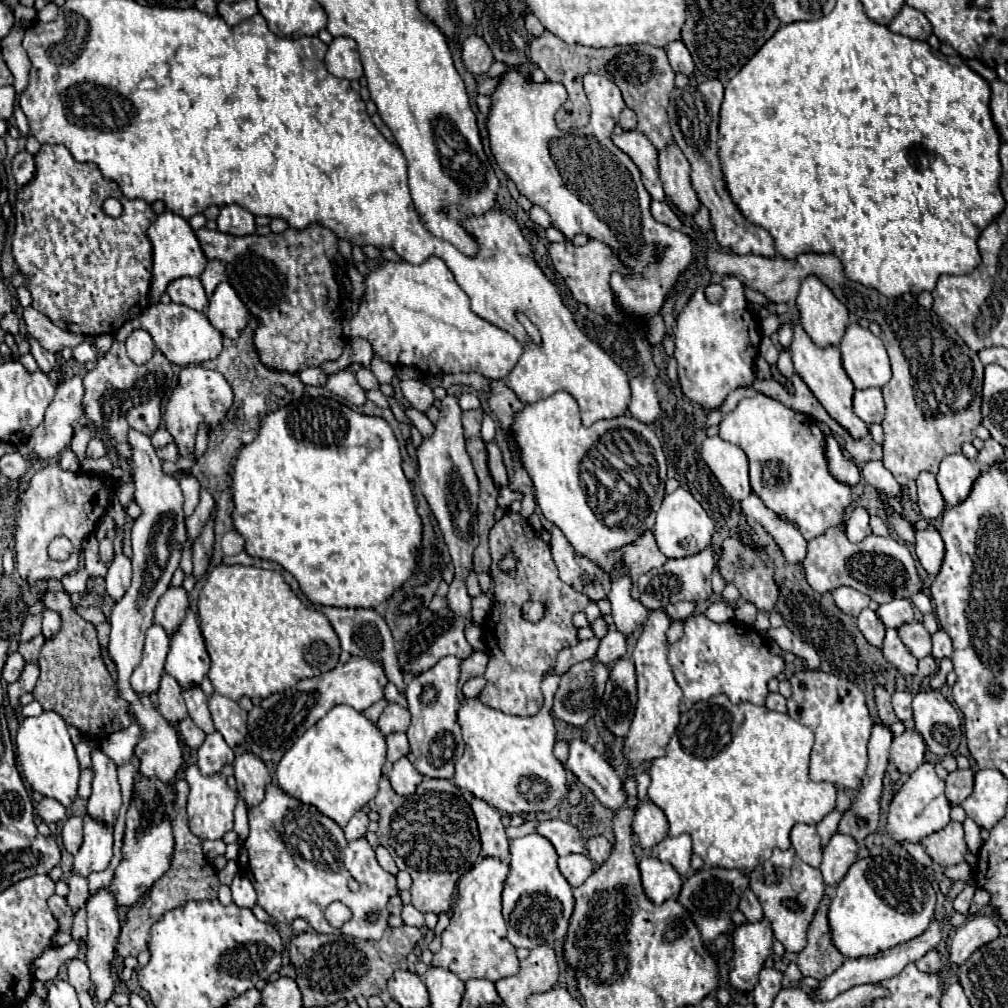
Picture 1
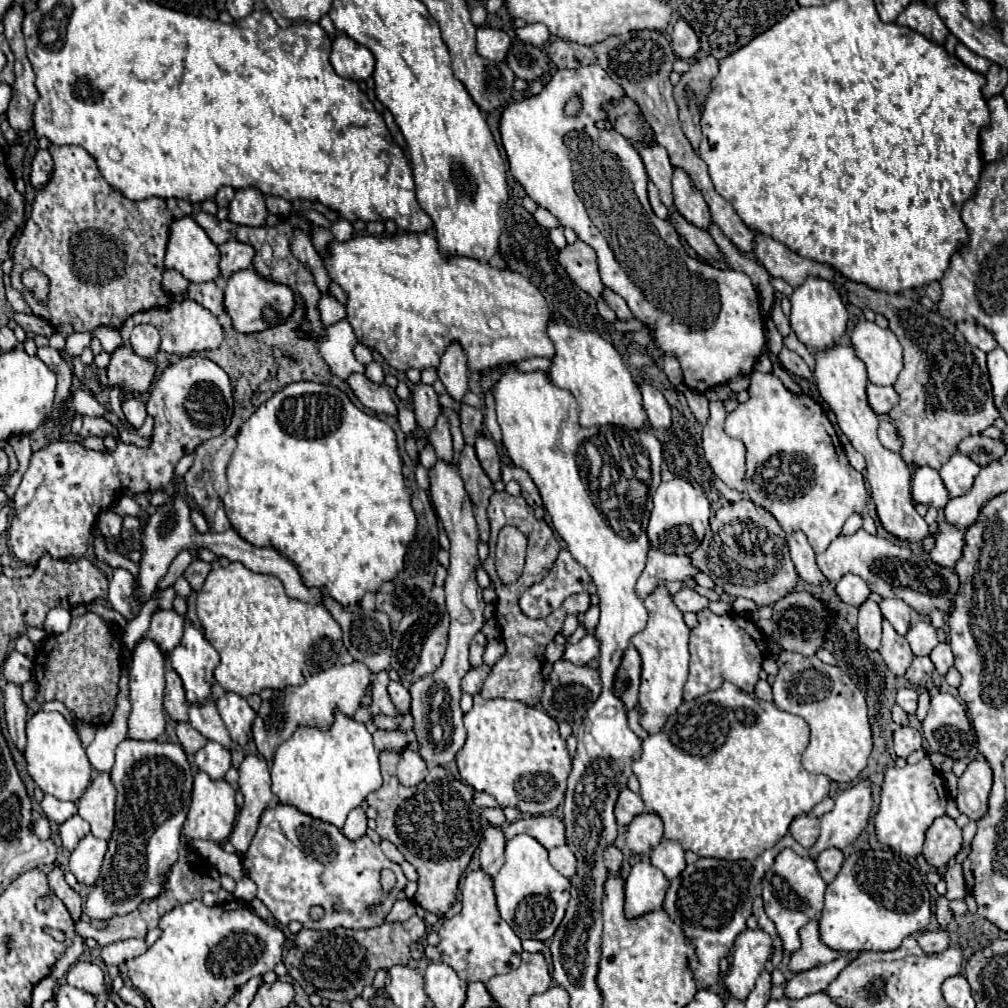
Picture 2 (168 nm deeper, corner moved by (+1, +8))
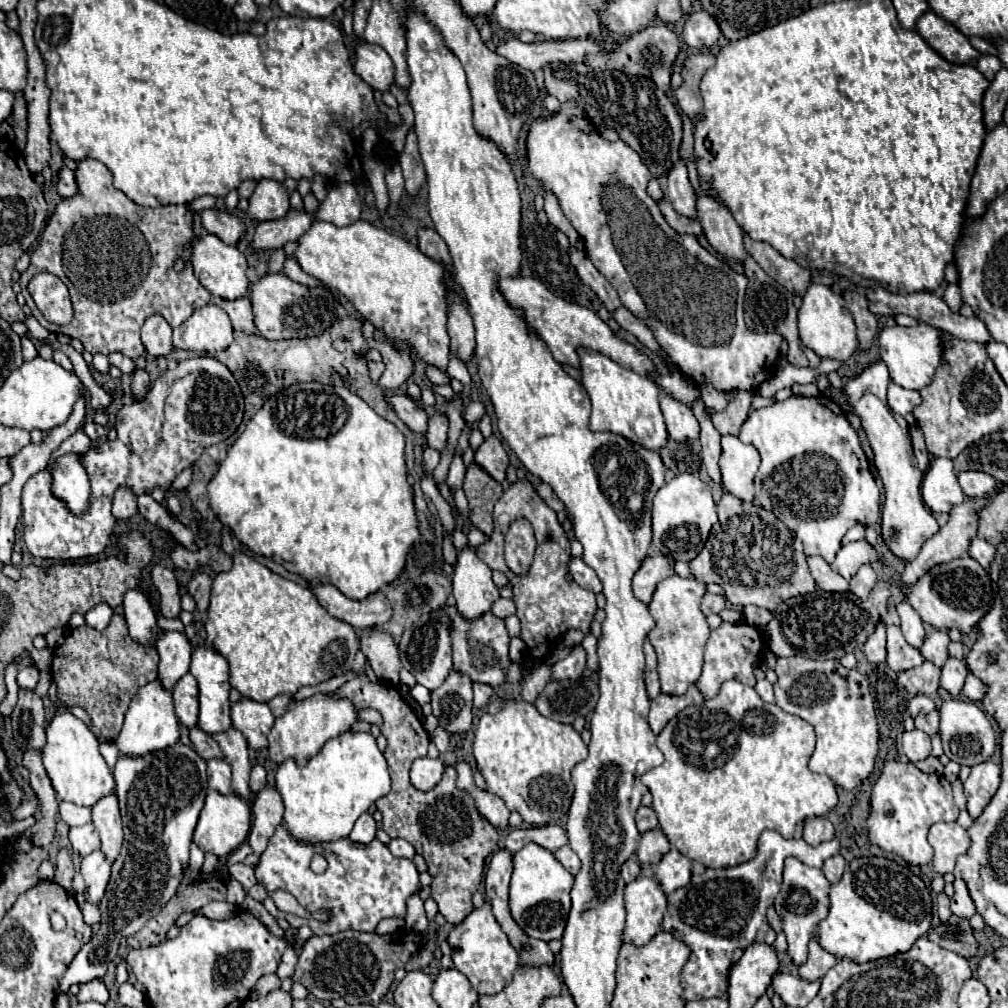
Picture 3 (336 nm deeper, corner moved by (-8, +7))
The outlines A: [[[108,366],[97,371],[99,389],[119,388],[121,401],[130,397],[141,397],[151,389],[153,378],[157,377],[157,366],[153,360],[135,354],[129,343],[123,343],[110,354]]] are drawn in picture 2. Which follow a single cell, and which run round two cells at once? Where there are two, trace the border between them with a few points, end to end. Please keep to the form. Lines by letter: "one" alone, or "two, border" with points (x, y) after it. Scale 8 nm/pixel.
A: one

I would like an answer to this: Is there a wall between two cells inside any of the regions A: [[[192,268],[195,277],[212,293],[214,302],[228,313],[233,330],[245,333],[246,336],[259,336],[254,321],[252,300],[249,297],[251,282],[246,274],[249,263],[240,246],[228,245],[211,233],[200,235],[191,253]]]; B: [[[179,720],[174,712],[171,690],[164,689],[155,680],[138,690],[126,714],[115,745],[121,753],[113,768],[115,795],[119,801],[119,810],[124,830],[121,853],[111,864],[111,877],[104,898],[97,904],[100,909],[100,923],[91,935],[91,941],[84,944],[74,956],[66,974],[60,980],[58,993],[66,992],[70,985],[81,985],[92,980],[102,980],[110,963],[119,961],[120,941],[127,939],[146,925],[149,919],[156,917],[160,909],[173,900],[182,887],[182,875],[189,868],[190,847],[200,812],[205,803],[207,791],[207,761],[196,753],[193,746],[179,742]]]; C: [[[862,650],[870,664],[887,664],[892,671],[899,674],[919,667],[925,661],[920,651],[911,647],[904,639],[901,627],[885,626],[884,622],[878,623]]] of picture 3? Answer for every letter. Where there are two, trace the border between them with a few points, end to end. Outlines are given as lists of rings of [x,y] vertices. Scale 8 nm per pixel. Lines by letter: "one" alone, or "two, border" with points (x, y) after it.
A: two, border (248, 296), (240, 296), (232, 300), (218, 297), (214, 299)
B: two, border (178, 742), (137, 757), (121, 755)
C: two, border (886, 626), (885, 645), (885, 663)

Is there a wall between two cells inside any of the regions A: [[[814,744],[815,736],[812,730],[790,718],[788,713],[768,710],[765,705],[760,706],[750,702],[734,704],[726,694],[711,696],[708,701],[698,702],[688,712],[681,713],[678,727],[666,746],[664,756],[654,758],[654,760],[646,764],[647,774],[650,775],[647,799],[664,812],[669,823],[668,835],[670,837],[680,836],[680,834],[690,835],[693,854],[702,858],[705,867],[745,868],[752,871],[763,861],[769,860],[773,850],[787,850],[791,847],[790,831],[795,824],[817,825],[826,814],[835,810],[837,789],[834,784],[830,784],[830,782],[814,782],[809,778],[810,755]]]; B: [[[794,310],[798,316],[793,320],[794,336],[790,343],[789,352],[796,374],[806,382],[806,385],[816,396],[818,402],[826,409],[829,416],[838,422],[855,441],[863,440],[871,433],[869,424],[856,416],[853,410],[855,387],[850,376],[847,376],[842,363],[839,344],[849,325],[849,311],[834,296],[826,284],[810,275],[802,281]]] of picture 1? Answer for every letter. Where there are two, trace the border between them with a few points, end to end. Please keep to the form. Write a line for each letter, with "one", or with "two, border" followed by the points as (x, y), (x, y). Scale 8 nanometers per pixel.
A: one
B: two, border (795, 319), (799, 322), (807, 336), (819, 347), (826, 347), (828, 345), (838, 346)

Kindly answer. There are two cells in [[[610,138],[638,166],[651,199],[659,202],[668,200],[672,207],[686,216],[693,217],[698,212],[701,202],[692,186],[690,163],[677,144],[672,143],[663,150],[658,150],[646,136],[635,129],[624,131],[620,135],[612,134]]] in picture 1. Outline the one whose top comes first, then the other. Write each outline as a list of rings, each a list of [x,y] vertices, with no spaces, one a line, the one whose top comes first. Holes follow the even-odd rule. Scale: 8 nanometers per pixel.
[[[635,129],[624,131],[620,135],[612,134],[610,138],[638,166],[651,199],[659,202],[667,201],[659,178],[659,150],[650,143],[650,140]]]
[[[677,144],[659,150],[659,178],[665,195],[679,213],[693,217],[701,205],[691,181],[690,163]]]

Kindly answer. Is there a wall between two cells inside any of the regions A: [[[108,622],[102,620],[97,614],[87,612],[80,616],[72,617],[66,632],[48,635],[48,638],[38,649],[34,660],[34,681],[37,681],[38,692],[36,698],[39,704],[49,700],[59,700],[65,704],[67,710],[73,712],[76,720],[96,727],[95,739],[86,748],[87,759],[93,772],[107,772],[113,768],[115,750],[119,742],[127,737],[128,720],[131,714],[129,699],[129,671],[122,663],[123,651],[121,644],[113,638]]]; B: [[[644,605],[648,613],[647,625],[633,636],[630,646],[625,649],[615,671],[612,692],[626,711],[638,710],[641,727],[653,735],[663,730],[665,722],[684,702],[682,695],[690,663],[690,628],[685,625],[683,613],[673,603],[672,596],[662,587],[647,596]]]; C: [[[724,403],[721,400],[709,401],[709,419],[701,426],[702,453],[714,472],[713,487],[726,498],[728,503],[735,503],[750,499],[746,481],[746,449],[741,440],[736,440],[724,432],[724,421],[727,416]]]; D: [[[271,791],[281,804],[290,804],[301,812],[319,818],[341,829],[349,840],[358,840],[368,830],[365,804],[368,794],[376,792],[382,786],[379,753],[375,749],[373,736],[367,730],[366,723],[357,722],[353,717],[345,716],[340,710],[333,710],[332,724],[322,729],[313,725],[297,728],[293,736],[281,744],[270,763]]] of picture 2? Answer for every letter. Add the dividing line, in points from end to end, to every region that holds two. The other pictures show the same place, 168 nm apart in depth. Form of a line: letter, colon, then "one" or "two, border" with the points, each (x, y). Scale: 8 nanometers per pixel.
A: two, border (123, 667), (118, 679), (119, 690), (111, 719), (97, 728)
B: two, border (632, 642), (641, 662), (636, 707)
C: two, border (715, 478), (719, 478), (728, 487), (746, 492)
D: two, border (362, 805), (357, 805), (346, 816), (344, 823), (339, 828)

